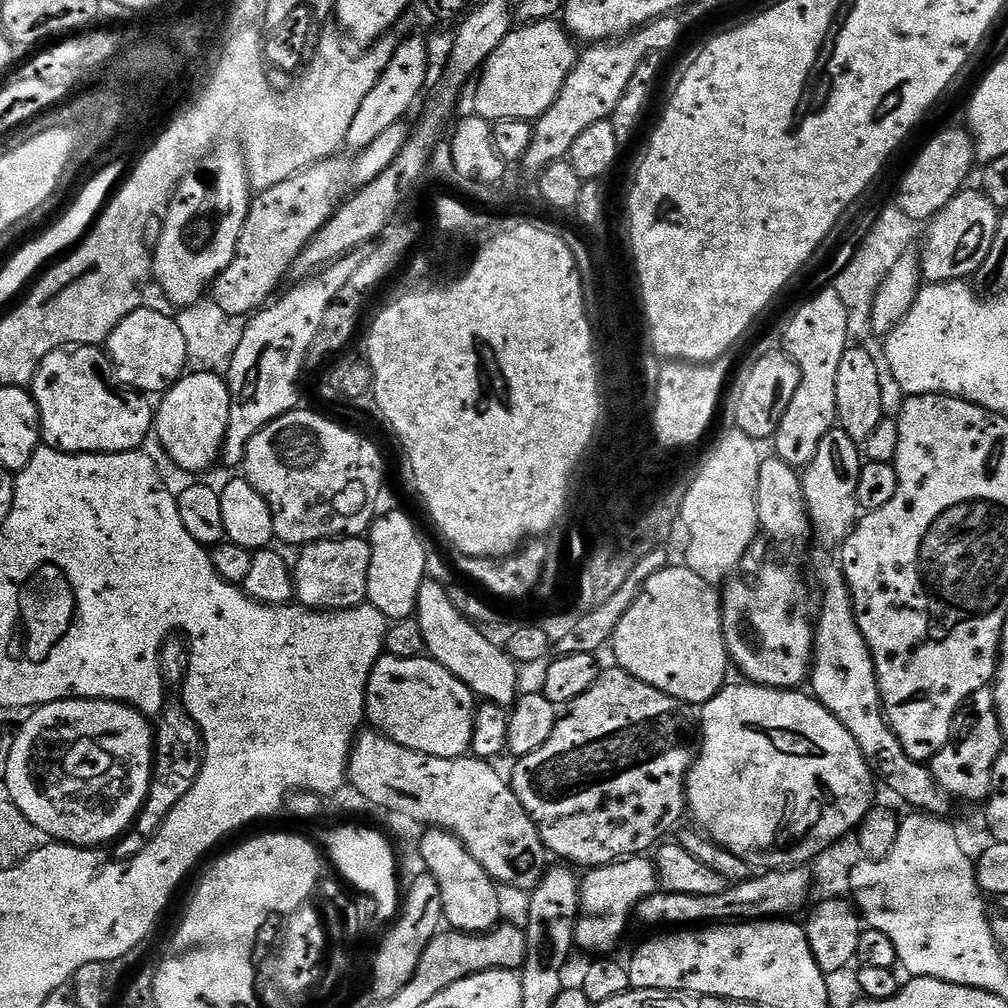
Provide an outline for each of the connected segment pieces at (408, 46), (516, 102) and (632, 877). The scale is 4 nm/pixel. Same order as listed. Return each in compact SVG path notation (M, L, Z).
M408 36L397 43L394 54L382 70L378 82L374 82L374 90L362 98L362 106L358 106L358 114L354 114L354 122L350 122L350 130L346 134L344 148L355 154L366 150L374 138L378 138L390 126L401 123L404 115L416 104L416 99L424 92L424 83L428 80L428 44L420 36Z
M559 19L524 22L513 27L512 31L506 34L506 38L502 38L498 50L490 54L475 81L476 93L472 96L472 104L476 107L473 108L475 115L490 121L498 118L522 118L533 122L539 120L540 116L546 114L546 110L550 110L550 106L554 106L554 102L560 97L562 86L577 59L577 41Z
M643 855L629 856L600 868L590 868L580 880L580 911L576 917L575 947L592 954L612 954L620 944L624 931L634 920L640 901L658 890L656 865Z

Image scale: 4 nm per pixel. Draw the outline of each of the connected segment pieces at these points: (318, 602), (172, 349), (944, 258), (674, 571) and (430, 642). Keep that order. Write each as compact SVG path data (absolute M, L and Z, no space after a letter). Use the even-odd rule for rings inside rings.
M333 538L317 540L299 549L300 557L292 568L292 581L296 584L296 600L305 608L315 608L317 612L344 612L356 608L368 599L368 579L370 578L370 558L372 545L364 538Z
M141 307L114 326L106 341L106 351L118 383L141 394L163 394L189 371L185 335L176 319L175 315Z
M961 190L937 216L928 228L928 241L924 253L919 253L920 275L929 284L945 284L951 280L967 281L975 277L994 246L1000 225L1000 212L979 190ZM972 276L972 277L968 277Z
M685 566L662 569L647 580L630 610L622 614L622 622L618 622L618 630L610 641L610 649L616 655L615 663L634 678L670 694L685 705L703 706L719 694L729 679L730 661L722 630L721 607L721 593L694 574L694 570Z
M432 578L424 579L422 590L418 590L418 602L416 603L414 618L422 626L422 638L427 655L439 662L446 670L450 670L450 674L454 674L454 678L462 681L472 691L473 696L490 704L503 704L505 706L511 705L517 699L516 671L518 671L518 665L516 661L508 657L507 651L501 645L499 648L494 641L487 640L479 632L481 629L455 608L454 603L450 602L450 598L447 597L447 587L444 584L440 585Z

